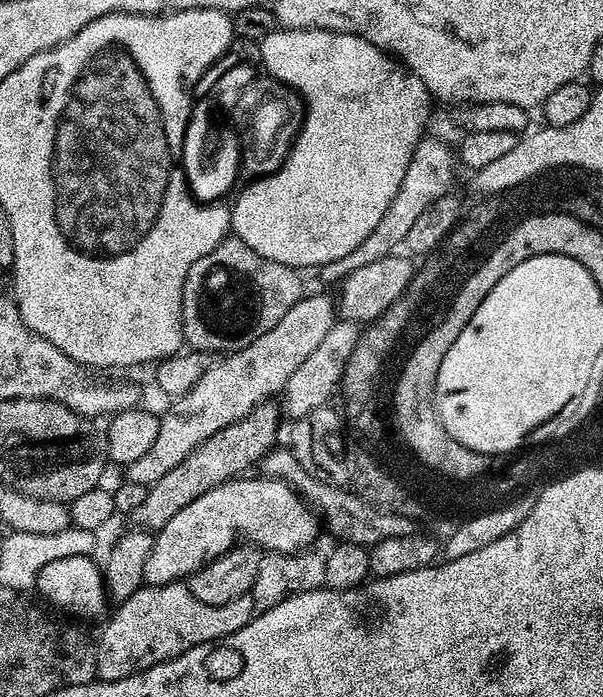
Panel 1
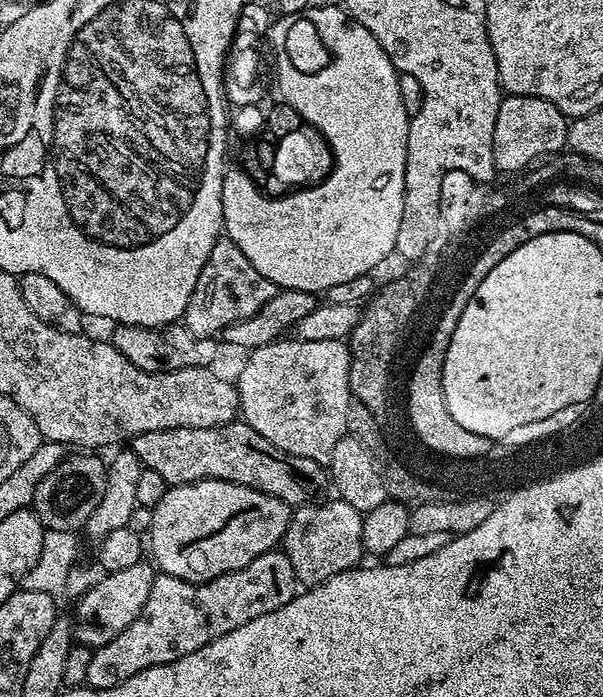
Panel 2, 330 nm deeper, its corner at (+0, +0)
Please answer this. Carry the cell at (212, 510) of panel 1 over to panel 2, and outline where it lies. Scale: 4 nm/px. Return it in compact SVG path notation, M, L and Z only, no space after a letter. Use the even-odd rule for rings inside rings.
M141 562L134 566L126 566L126 570L118 570L101 575L101 580L81 598L76 604L74 615L74 640L77 645L87 646L93 650L106 646L138 614L142 614L142 606L146 598L150 598L150 586L154 579L154 568L151 563Z

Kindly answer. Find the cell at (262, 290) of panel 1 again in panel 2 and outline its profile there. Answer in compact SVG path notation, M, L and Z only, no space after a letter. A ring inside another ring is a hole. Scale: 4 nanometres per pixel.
M221 238L217 240L214 250L210 250L210 258L206 258L202 274L198 274L198 282L190 294L182 323L195 336L219 337L227 328L234 326L234 322L242 322L258 314L258 310L262 310L262 306L274 298L277 290L270 278L254 270L250 258L246 258L246 254L242 254L232 240Z

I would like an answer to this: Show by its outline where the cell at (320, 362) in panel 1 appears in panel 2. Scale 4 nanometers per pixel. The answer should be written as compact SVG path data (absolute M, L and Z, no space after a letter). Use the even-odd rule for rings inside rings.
M281 338L266 346L253 348L245 356L248 357L245 358L240 373L234 376L243 423L258 430L266 442L274 442L278 450L286 450L286 454L298 454L298 458L310 458L319 464L331 465L334 446L338 446L341 438L349 435L348 415L353 398L347 343L342 340L306 342Z

